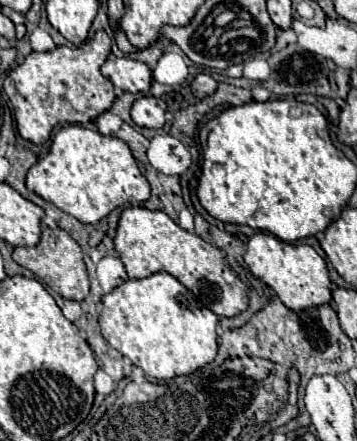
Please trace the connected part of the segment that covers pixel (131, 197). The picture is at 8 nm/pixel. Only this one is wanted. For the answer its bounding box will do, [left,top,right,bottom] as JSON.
[27,125,151,223]

